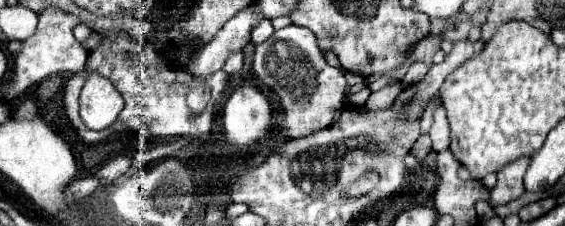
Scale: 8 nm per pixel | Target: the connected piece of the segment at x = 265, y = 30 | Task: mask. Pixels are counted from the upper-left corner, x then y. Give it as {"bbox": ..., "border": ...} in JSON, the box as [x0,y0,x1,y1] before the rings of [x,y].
{"bbox":[252,20,274,44],"border":[[[270,20],[260,22],[260,24],[252,30],[252,44],[262,44],[262,42],[266,42],[266,40],[272,36],[272,32],[274,32],[274,28],[272,28]]]}

